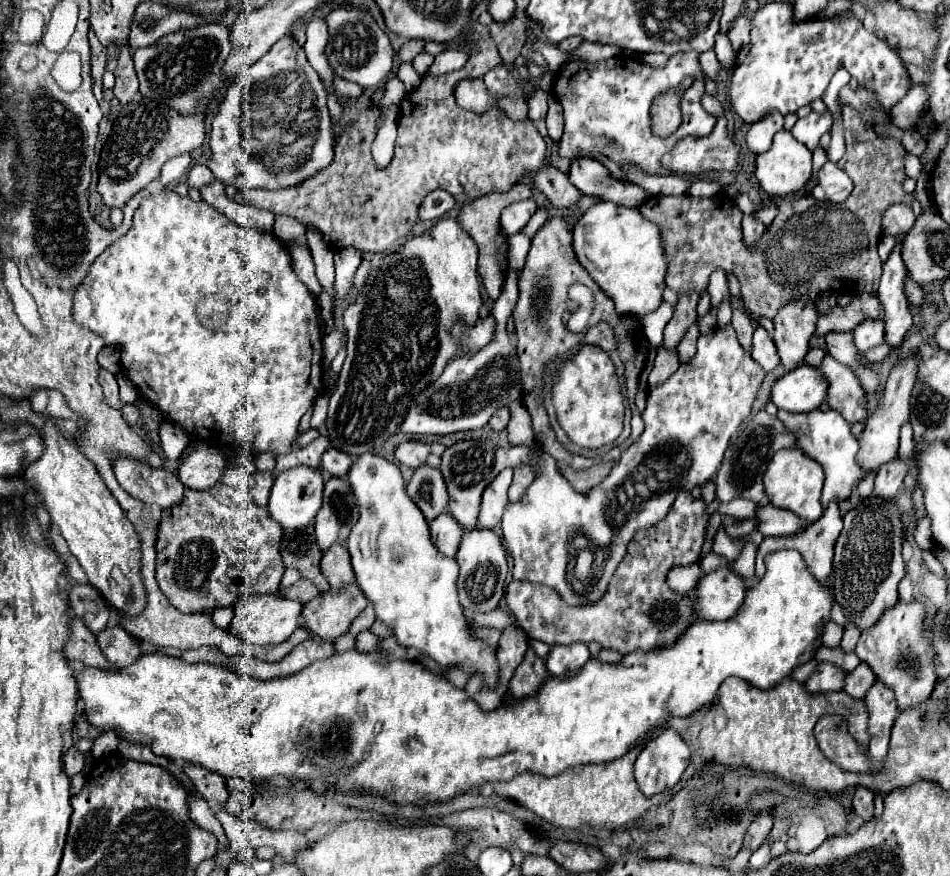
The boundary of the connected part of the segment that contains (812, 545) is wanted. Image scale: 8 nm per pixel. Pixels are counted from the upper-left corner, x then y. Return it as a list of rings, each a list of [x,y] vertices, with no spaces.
[[[830,504],[828,510],[822,514],[820,520],[816,520],[814,524],[810,524],[804,532],[800,532],[800,536],[776,536],[776,538],[764,538],[762,544],[758,546],[758,554],[756,554],[756,576],[762,578],[764,576],[764,558],[772,552],[778,550],[798,550],[802,554],[802,558],[806,560],[810,572],[819,582],[824,582],[832,574],[832,556],[834,556],[834,542],[838,538],[842,530],[842,516],[838,512],[838,504]]]

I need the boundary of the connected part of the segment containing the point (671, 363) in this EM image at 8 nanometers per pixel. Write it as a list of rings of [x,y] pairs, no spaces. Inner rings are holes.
[[[662,352],[662,354],[656,354],[656,360],[654,360],[654,368],[648,376],[648,386],[654,388],[662,382],[666,382],[676,370],[678,370],[680,362],[678,362],[678,354],[676,352]]]

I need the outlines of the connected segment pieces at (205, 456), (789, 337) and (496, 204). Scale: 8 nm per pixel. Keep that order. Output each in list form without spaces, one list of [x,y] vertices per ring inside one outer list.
[[[200,444],[188,454],[184,464],[180,466],[178,478],[186,488],[208,490],[220,480],[224,468],[226,460],[220,450],[210,444]]]
[[[792,300],[774,316],[774,344],[786,372],[804,362],[804,356],[808,354],[808,340],[814,334],[816,316],[818,312],[814,302],[808,300]]]
[[[514,184],[508,192],[486,194],[482,198],[466,204],[458,214],[458,220],[460,220],[462,228],[474,238],[474,242],[480,248],[478,274],[482,276],[482,284],[484,284],[484,288],[490,294],[492,300],[496,300],[500,296],[500,290],[502,290],[502,284],[504,284],[504,278],[506,278],[506,272],[508,272],[508,236],[502,232],[500,214],[508,204],[528,200],[528,198],[532,198],[532,188],[528,184]]]

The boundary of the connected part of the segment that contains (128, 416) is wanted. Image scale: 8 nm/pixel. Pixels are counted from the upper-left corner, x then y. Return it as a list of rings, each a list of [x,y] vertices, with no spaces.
[[[126,404],[126,406],[122,408],[122,416],[124,416],[124,420],[126,420],[128,424],[136,424],[142,414],[140,414],[140,408],[138,408],[136,404]]]

